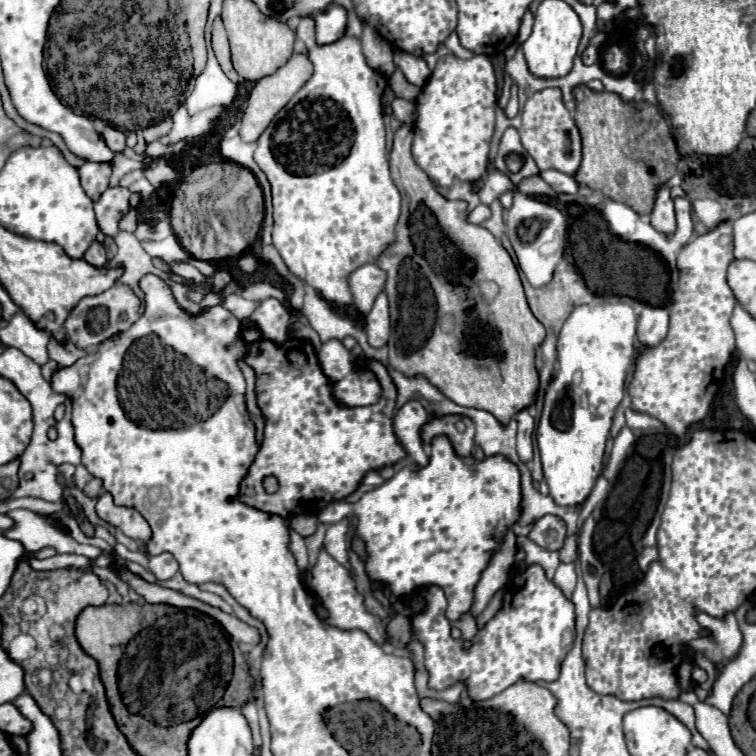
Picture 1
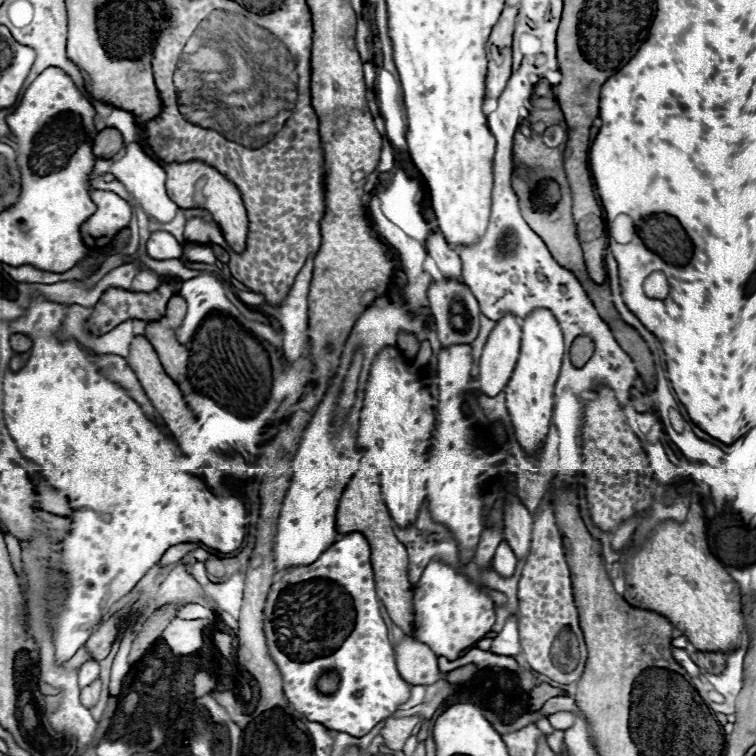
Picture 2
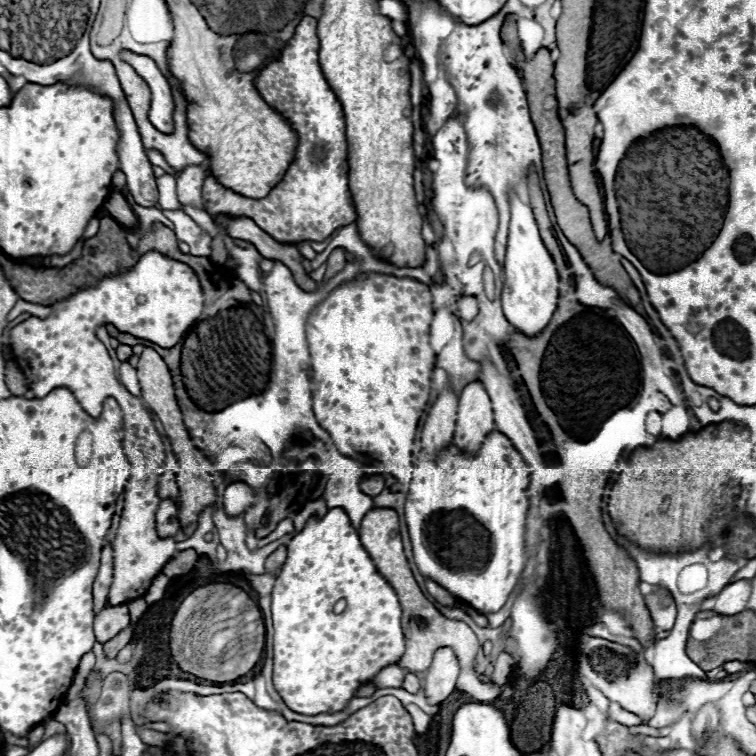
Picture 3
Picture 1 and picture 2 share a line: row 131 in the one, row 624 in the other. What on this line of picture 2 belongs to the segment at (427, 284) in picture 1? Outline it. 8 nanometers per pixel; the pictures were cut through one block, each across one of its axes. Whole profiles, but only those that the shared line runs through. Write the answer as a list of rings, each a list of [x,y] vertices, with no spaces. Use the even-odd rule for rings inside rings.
[[[362,464],[360,470],[354,474],[354,478],[348,482],[338,504],[336,530],[340,534],[362,532],[366,536],[372,550],[372,570],[378,598],[384,602],[388,616],[394,620],[394,624],[398,624],[404,632],[410,632],[414,622],[414,610],[412,610],[412,584],[408,580],[408,554],[404,544],[400,544],[392,532],[392,518],[382,500],[376,468]]]

